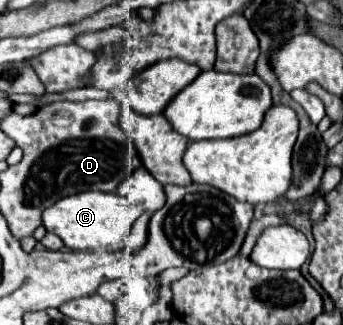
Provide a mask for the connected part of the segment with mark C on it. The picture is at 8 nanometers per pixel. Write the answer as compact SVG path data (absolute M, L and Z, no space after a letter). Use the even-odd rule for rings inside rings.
M119 188L113 193L105 192L79 192L67 198L57 200L43 212L43 226L47 232L57 234L67 248L71 250L119 250L119 242L129 234L135 220L143 214L139 204L131 200L129 188ZM120 195L120 196L119 196Z

